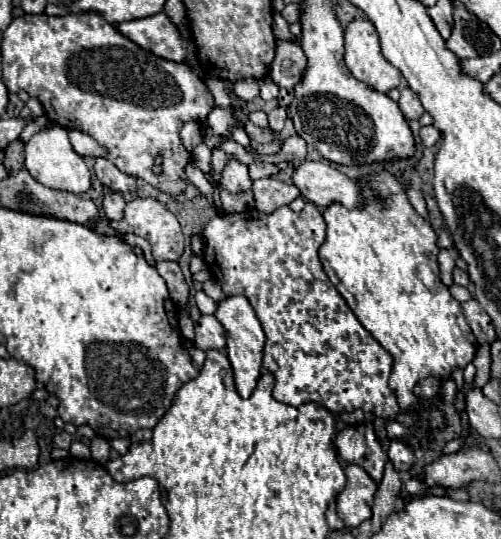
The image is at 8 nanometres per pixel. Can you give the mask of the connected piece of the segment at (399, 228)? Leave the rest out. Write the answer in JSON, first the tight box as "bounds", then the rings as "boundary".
{"bounds":[319,169,477,429],"boundary":[[[387,169],[375,171],[363,179],[357,179],[361,189],[371,189],[369,197],[361,197],[361,207],[347,209],[341,203],[331,203],[323,211],[323,219],[327,223],[327,237],[319,249],[321,265],[329,277],[329,281],[337,287],[337,291],[347,301],[349,309],[355,313],[359,323],[377,339],[391,355],[393,355],[393,373],[389,379],[389,387],[397,393],[401,409],[409,409],[417,415],[421,415],[419,425],[425,429],[443,427],[445,419],[443,413],[433,409],[427,403],[419,403],[413,395],[413,385],[419,379],[425,379],[429,375],[447,377],[453,367],[465,367],[473,361],[477,353],[477,341],[471,333],[471,327],[461,311],[461,303],[457,303],[449,289],[441,283],[437,283],[437,289],[427,289],[421,285],[415,277],[415,267],[421,263],[427,263],[435,275],[439,275],[437,255],[439,249],[435,245],[437,235],[431,229],[431,225],[413,211],[413,205],[407,199],[407,193],[399,179],[391,175]]]}

